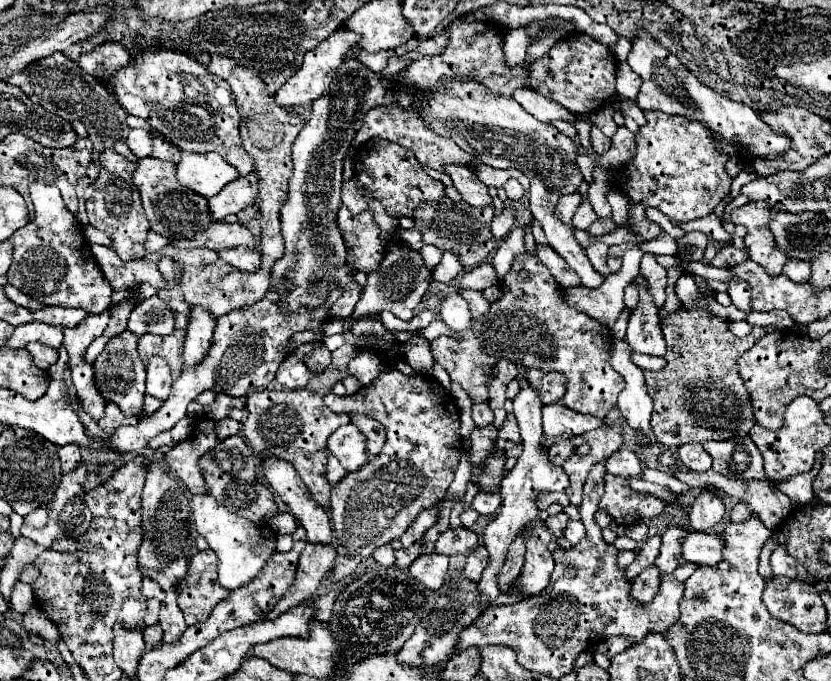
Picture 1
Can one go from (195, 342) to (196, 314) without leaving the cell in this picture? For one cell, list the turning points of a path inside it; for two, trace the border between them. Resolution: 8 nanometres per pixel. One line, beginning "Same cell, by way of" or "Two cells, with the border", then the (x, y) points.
Same cell, by way of (196, 328)

